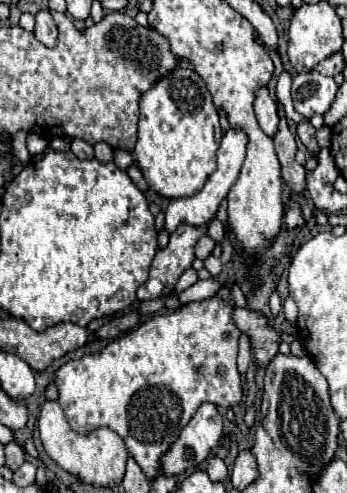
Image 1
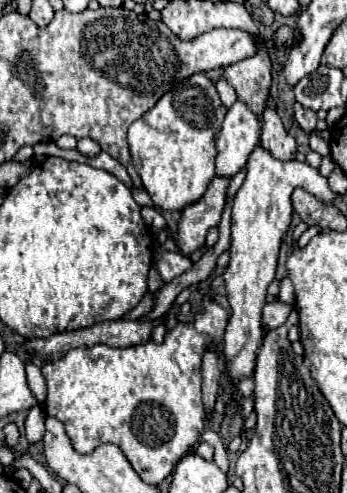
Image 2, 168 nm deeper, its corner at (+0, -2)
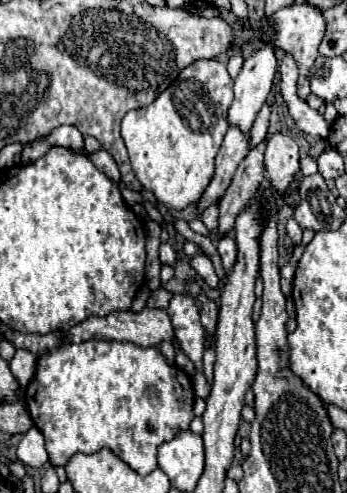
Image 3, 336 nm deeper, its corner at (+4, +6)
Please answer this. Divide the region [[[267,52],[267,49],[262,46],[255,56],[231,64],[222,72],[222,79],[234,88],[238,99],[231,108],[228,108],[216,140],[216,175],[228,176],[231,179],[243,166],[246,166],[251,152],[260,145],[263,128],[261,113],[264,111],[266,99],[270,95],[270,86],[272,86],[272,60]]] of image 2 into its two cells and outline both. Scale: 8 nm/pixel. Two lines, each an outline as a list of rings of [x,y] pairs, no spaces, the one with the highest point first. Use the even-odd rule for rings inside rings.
[[[262,46],[255,56],[231,64],[222,72],[222,79],[234,88],[238,100],[260,114],[272,86],[272,60],[267,52]]]
[[[237,99],[235,104],[228,108],[218,134],[218,140],[216,140],[216,175],[228,176],[231,179],[243,166],[246,166],[251,152],[256,146],[260,145],[262,128],[262,115],[255,113],[254,109],[249,108],[245,102]]]

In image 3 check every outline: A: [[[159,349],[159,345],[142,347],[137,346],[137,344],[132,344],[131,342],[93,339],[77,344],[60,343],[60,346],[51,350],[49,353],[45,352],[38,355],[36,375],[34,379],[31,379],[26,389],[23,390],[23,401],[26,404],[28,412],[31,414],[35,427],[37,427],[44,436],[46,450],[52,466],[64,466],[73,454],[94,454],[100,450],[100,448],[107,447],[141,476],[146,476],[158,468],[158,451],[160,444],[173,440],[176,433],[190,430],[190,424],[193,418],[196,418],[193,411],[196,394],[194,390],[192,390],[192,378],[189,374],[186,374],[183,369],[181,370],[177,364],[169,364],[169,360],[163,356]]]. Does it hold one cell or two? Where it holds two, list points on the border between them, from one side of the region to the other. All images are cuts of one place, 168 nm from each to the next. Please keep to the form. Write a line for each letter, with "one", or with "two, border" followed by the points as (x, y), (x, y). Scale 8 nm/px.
A: one

